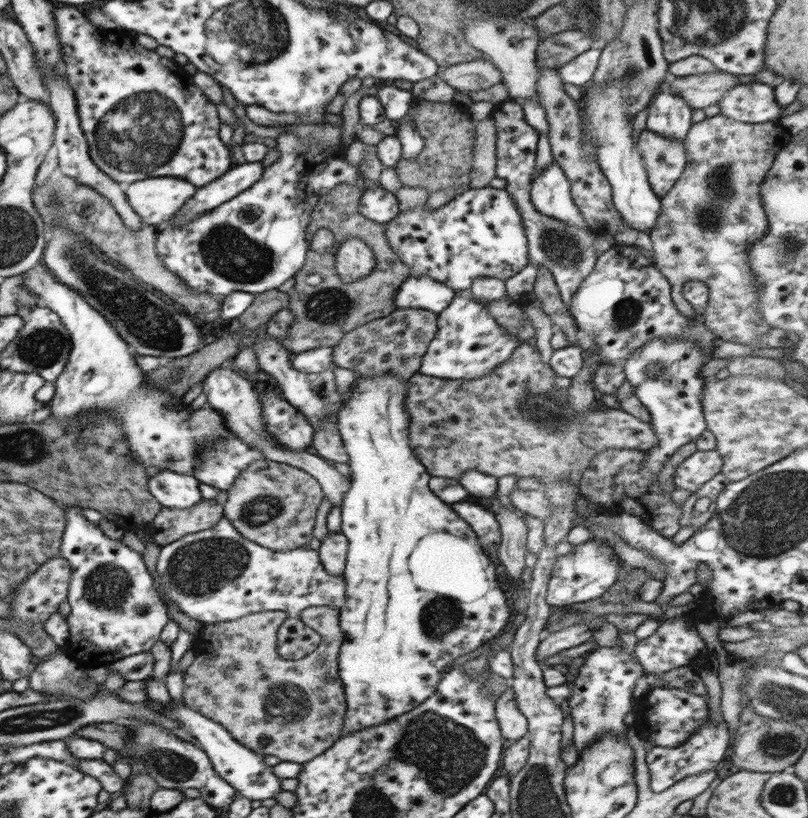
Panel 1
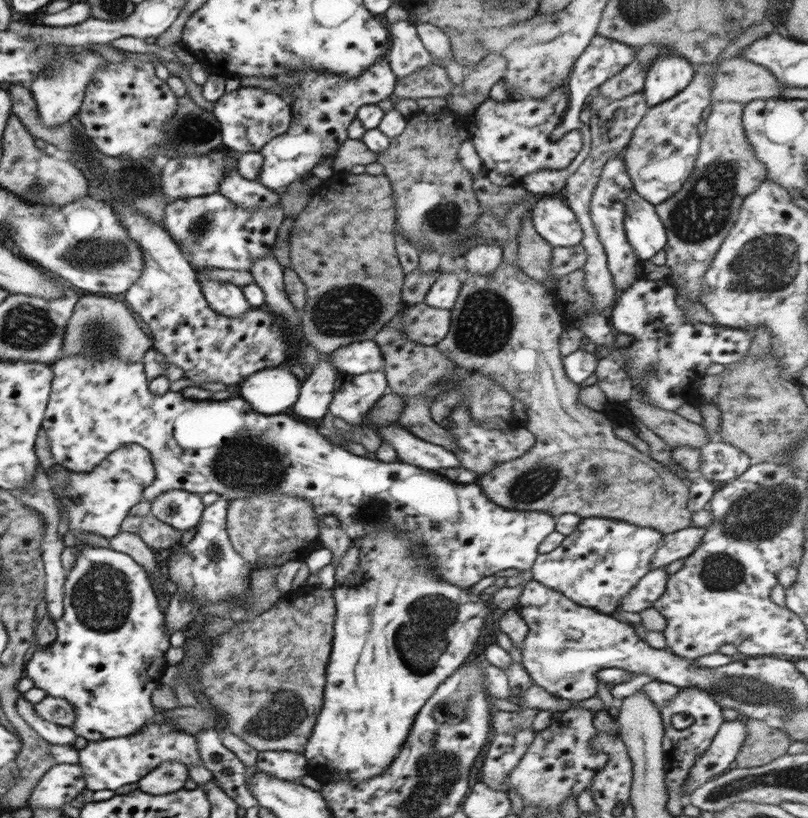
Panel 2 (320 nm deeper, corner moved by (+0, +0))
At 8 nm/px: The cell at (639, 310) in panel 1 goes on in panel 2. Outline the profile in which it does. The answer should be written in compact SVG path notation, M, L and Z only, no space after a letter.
M624 150L616 156L610 157L602 167L596 188L594 189L592 200L590 201L590 217L596 227L598 238L603 244L607 254L607 267L612 273L613 283L618 293L626 290L633 282L640 279L636 272L636 265L642 263L630 246L623 227L625 200L633 191L631 176L626 172Z

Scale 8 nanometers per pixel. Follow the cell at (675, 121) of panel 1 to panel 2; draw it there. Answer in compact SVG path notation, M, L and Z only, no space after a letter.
M666 55L652 63L642 90L649 106L656 106L682 92L695 76L694 65L682 55Z

